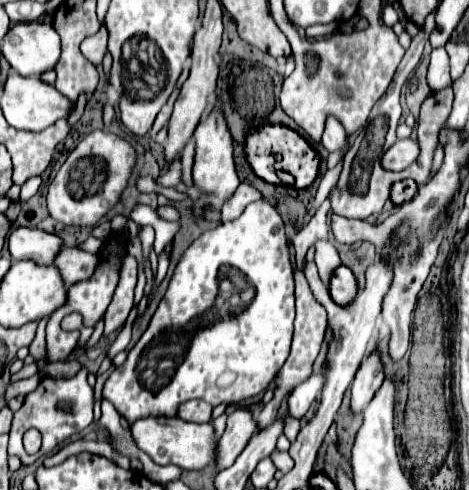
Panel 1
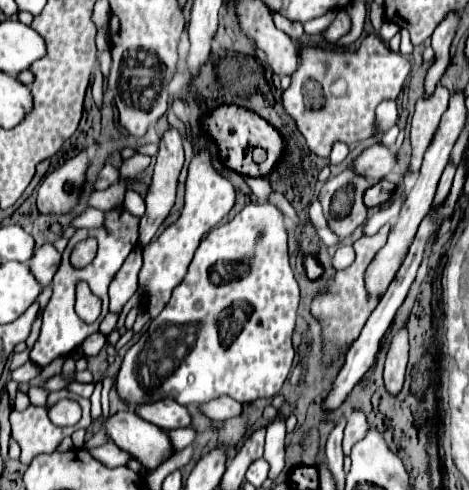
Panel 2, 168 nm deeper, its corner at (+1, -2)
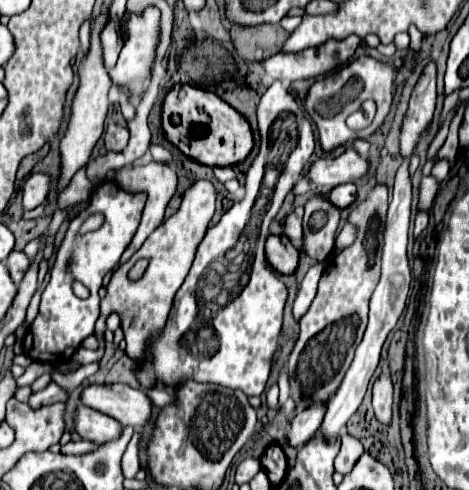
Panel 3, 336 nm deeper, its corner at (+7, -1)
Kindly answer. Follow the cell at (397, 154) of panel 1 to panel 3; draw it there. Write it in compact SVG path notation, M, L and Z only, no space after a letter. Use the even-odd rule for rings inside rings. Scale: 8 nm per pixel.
M347 148L341 156L333 160L331 158L317 160L307 176L311 178L311 190L317 192L359 180L367 176L367 172L369 172L369 160L359 156L353 148Z

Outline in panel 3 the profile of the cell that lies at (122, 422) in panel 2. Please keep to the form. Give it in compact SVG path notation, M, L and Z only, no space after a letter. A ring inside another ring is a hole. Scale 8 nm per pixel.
M79 406L75 414L75 428L83 440L107 444L109 440L115 440L121 434L123 426L117 424L117 420L113 420L111 416L105 416L87 406Z

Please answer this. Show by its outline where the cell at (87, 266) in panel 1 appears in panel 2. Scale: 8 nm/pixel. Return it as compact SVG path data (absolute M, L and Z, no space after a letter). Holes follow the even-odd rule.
M49 243L35 249L35 253L29 261L29 269L41 287L51 285L51 277L55 275L55 269L59 267L59 257L61 257L61 253Z

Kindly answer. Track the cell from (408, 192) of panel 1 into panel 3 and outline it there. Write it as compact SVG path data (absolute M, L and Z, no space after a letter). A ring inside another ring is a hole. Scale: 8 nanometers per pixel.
M341 184L325 194L337 208L347 208L357 200L357 186L355 184Z

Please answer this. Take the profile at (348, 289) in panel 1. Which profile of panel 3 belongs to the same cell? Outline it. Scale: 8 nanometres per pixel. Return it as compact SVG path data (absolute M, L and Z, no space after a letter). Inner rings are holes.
M269 236L267 256L269 264L281 274L293 274L299 266L299 250L287 236Z

